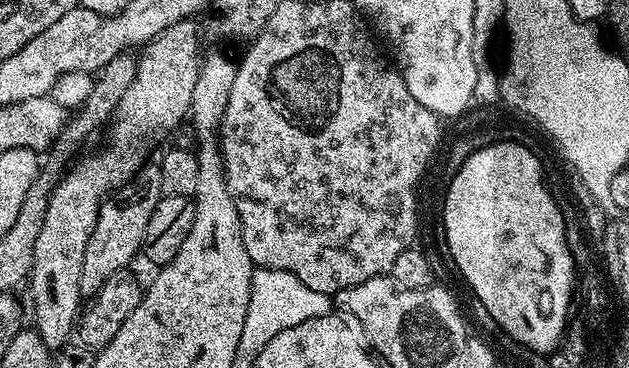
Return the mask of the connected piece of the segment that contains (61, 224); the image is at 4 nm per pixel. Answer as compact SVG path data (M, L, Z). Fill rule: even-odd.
M194 18L178 20L176 26L168 26L168 30L141 49L138 69L134 77L129 78L127 90L108 124L110 137L106 145L95 156L79 159L51 192L28 277L30 304L34 307L32 327L49 350L67 347L75 335L84 304L80 290L84 250L96 226L98 207L115 188L133 180L147 159L146 147L152 136L172 131L181 120L183 123L189 117L192 90L196 86L200 57L204 52L198 22Z

